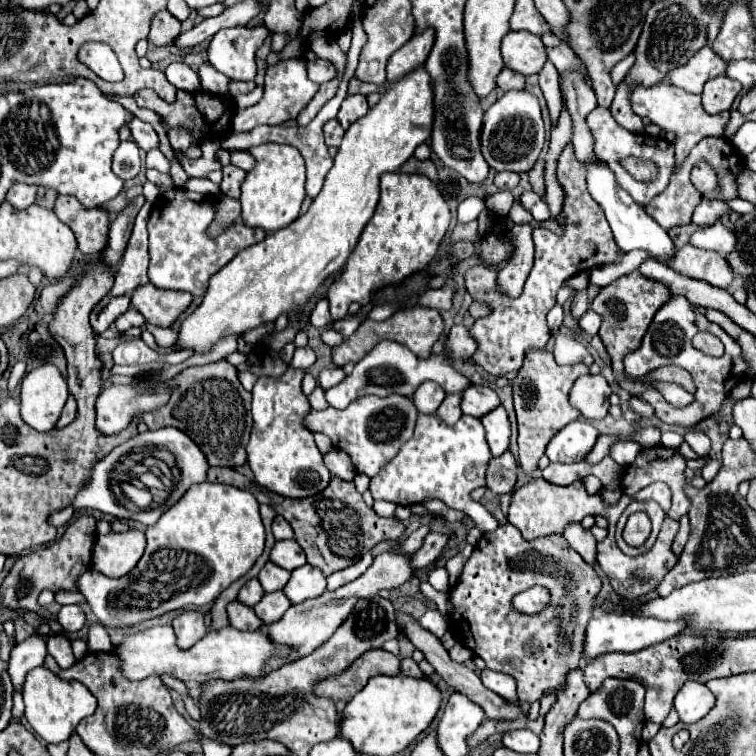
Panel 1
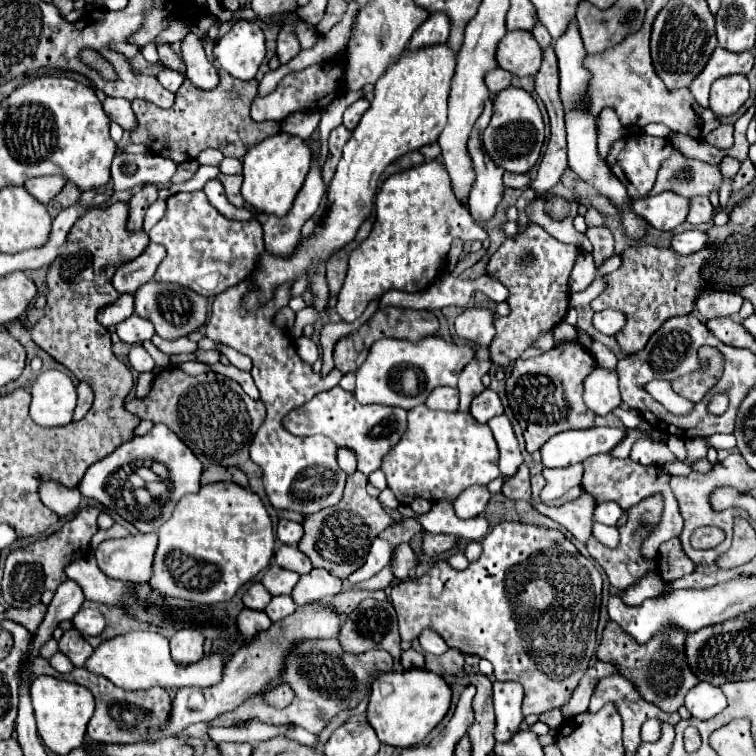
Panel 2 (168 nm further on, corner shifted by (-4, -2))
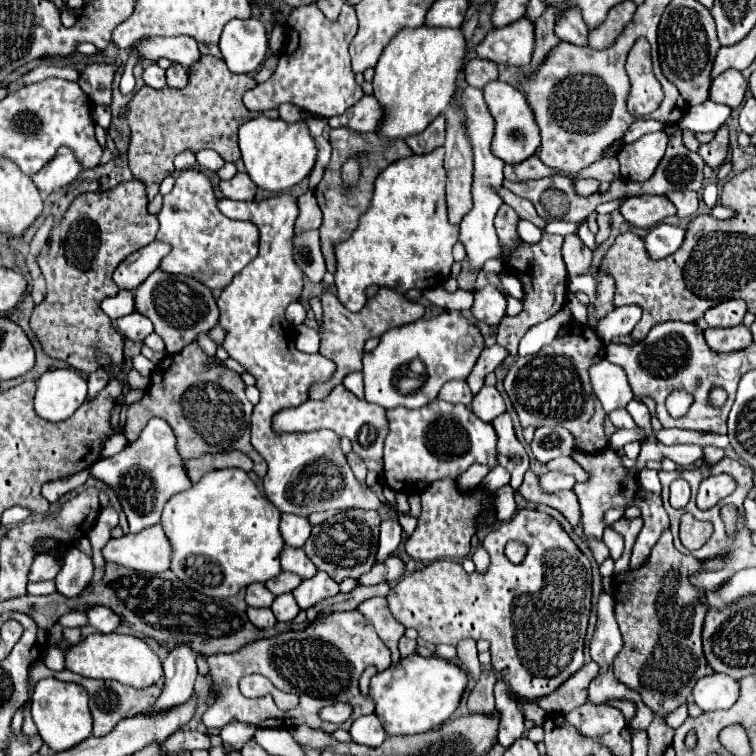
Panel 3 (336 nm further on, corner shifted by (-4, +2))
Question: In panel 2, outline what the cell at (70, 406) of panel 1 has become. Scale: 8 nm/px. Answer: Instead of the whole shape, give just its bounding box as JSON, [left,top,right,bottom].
[74,383,94,421]

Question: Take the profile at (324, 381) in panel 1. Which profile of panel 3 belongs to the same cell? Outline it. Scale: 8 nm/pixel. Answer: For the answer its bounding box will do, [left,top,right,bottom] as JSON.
[344,373,364,397]

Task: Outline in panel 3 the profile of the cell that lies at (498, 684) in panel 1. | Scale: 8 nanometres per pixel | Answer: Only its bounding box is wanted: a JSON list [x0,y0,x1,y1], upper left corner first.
[496,681,524,749]

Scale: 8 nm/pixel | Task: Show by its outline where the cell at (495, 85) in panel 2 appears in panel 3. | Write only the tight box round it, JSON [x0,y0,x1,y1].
[464,57,498,89]

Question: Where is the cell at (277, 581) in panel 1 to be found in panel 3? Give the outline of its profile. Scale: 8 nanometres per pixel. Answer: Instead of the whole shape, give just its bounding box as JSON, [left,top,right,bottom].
[266,571,302,595]

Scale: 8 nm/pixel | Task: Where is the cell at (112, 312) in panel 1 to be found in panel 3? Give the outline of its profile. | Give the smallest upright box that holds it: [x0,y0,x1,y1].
[102,289,134,321]

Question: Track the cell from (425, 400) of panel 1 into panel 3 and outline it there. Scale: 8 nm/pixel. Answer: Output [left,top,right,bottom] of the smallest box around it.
[438,379,472,407]

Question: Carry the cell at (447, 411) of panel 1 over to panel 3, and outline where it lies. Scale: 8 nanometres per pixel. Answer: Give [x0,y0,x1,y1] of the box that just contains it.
[466,345,508,393]

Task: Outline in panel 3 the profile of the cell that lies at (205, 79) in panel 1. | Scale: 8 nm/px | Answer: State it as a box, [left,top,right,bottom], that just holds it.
[136,37,198,69]

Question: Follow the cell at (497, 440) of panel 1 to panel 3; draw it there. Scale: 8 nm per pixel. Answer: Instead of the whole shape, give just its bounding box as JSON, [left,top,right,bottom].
[492,413,528,491]

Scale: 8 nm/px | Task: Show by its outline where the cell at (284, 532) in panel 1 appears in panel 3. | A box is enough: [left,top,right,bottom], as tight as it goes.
[280,515,312,547]

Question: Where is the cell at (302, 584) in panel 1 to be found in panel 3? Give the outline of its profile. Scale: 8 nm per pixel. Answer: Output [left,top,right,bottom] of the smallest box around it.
[292,571,338,609]

